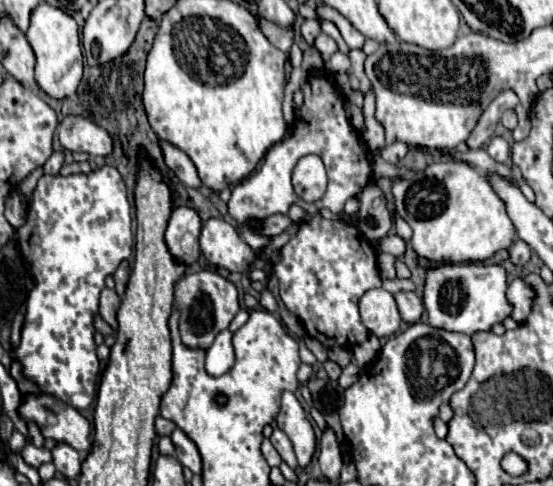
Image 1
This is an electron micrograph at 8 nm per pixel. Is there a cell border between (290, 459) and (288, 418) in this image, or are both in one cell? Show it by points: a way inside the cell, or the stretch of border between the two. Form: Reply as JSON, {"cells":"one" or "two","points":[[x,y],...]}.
{"cells":"two","points":[[274,425],[278,425],[278,428],[281,428],[288,435],[290,442],[292,442],[295,455],[297,456],[297,469]]}

